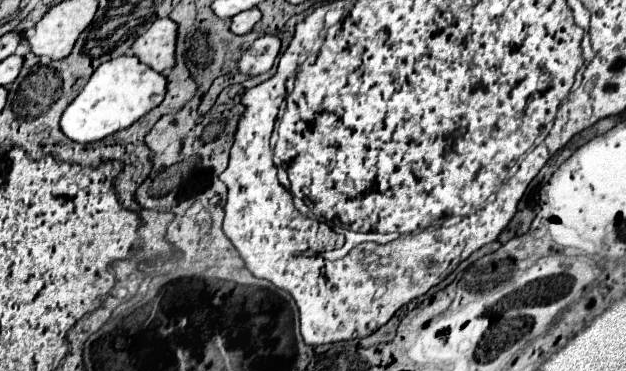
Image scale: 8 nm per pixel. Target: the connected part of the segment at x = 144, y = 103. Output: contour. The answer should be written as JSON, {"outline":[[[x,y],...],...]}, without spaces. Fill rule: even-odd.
{"outline":[[[122,55],[116,59],[110,59],[106,63],[102,63],[94,75],[88,79],[86,87],[78,93],[78,97],[70,103],[70,107],[64,111],[62,119],[60,119],[60,127],[64,131],[66,137],[70,137],[76,143],[94,143],[100,141],[120,129],[130,127],[134,121],[138,121],[140,117],[144,117],[148,111],[152,111],[154,107],[158,107],[164,97],[166,97],[166,77],[154,69],[150,69],[146,63],[142,63],[136,55]]]}

